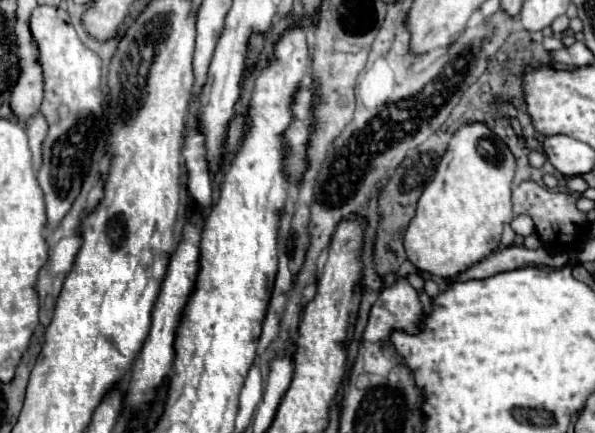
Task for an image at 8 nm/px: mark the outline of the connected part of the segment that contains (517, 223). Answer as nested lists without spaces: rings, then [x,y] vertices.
[[[527,215],[515,217],[513,223],[511,223],[511,227],[513,227],[513,231],[515,231],[517,235],[521,235],[521,237],[527,237],[527,235],[533,235],[533,233],[535,233],[535,225],[531,223],[531,219],[527,219]]]

